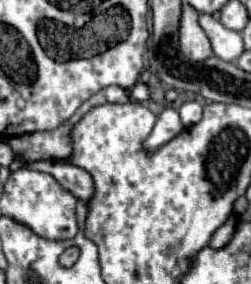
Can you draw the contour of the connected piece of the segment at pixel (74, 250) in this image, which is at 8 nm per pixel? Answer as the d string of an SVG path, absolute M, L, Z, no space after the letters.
M70 247L66 249L60 256L59 262L63 267L69 268L78 260L79 249L77 247Z

